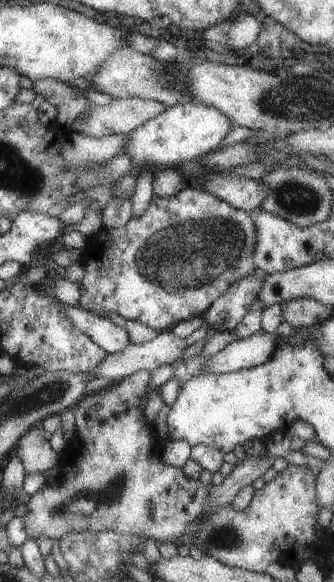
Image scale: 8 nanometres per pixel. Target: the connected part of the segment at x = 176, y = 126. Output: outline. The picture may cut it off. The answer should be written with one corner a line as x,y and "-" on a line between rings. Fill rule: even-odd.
189,100
187,103
168,107
157,117
147,120
130,132
123,153
128,153
132,158
131,163
140,165
141,169
157,171
161,168
178,168
186,161
199,159
215,150
234,127
227,114
219,108

